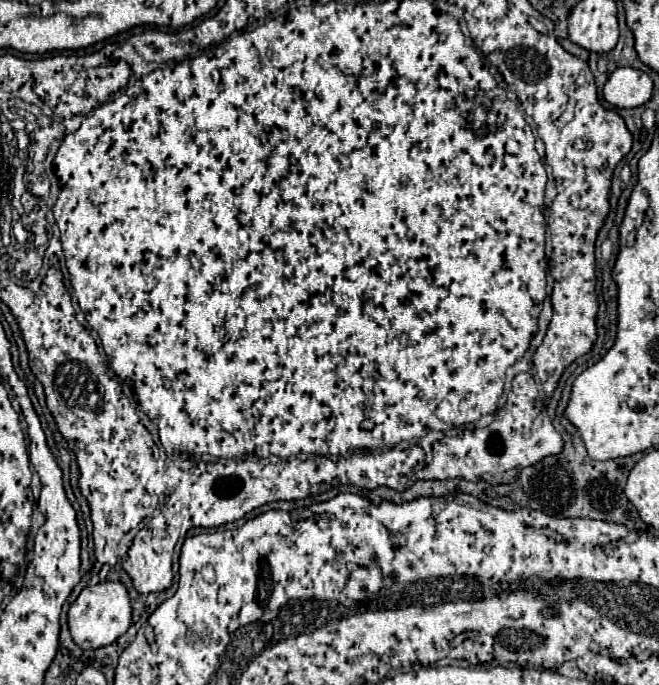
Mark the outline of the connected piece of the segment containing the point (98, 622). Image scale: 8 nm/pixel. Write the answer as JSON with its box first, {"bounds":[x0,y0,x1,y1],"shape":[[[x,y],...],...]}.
{"bounds":[68,582,132,648],"shape":[[[100,582],[96,586],[86,586],[80,596],[70,604],[68,610],[68,628],[72,640],[82,648],[102,648],[114,644],[132,624],[132,608],[130,598],[120,582]]]}

